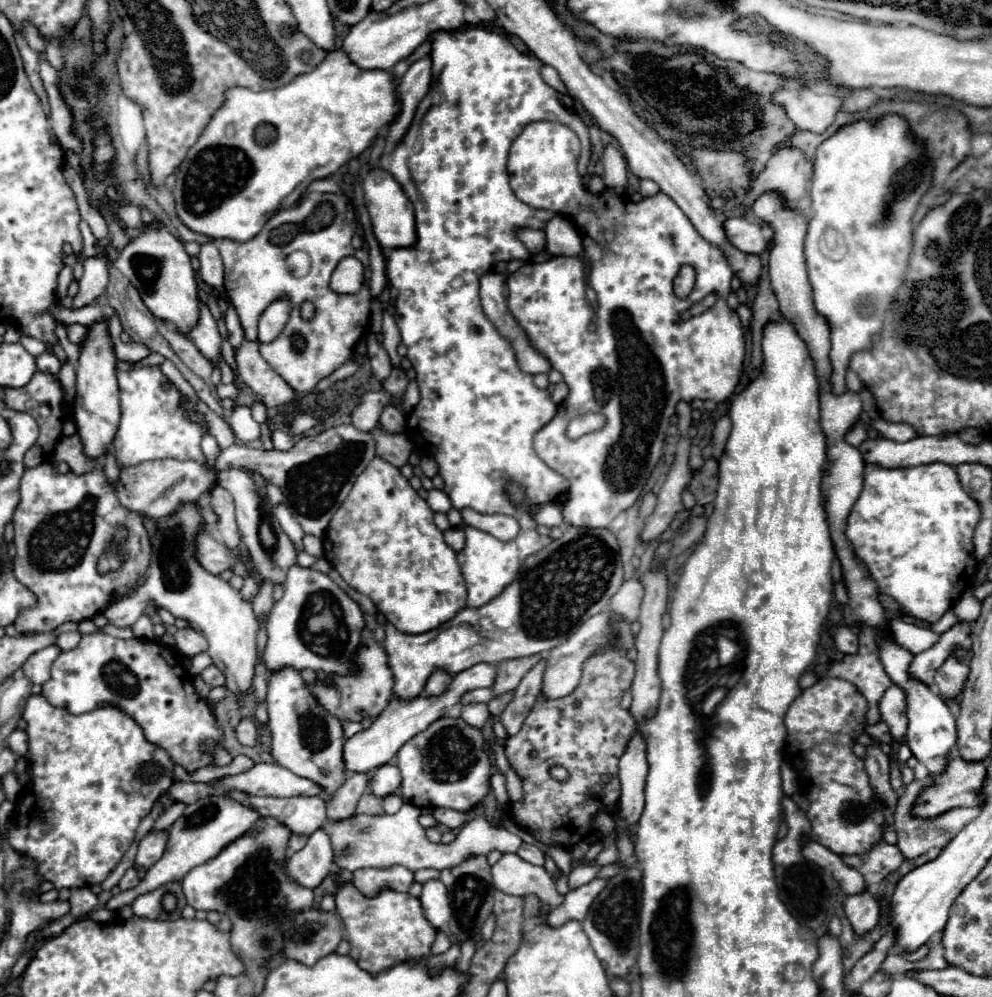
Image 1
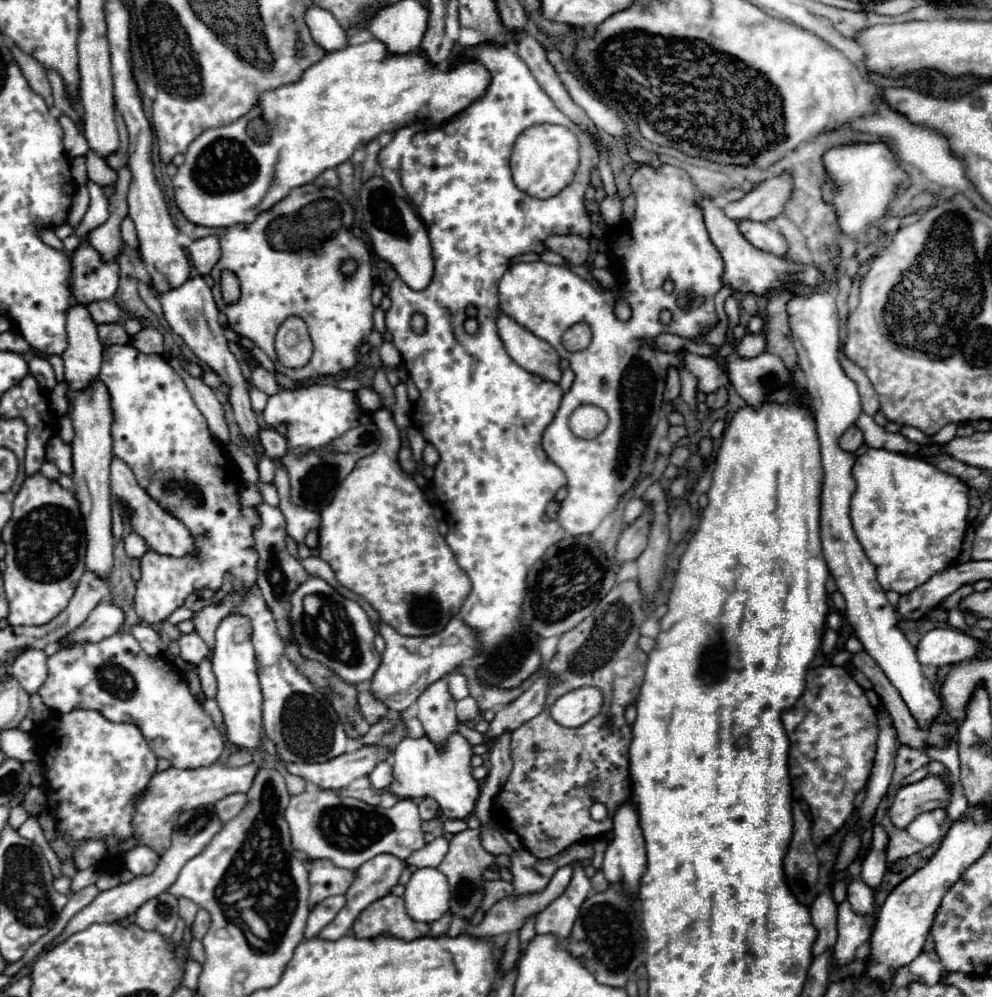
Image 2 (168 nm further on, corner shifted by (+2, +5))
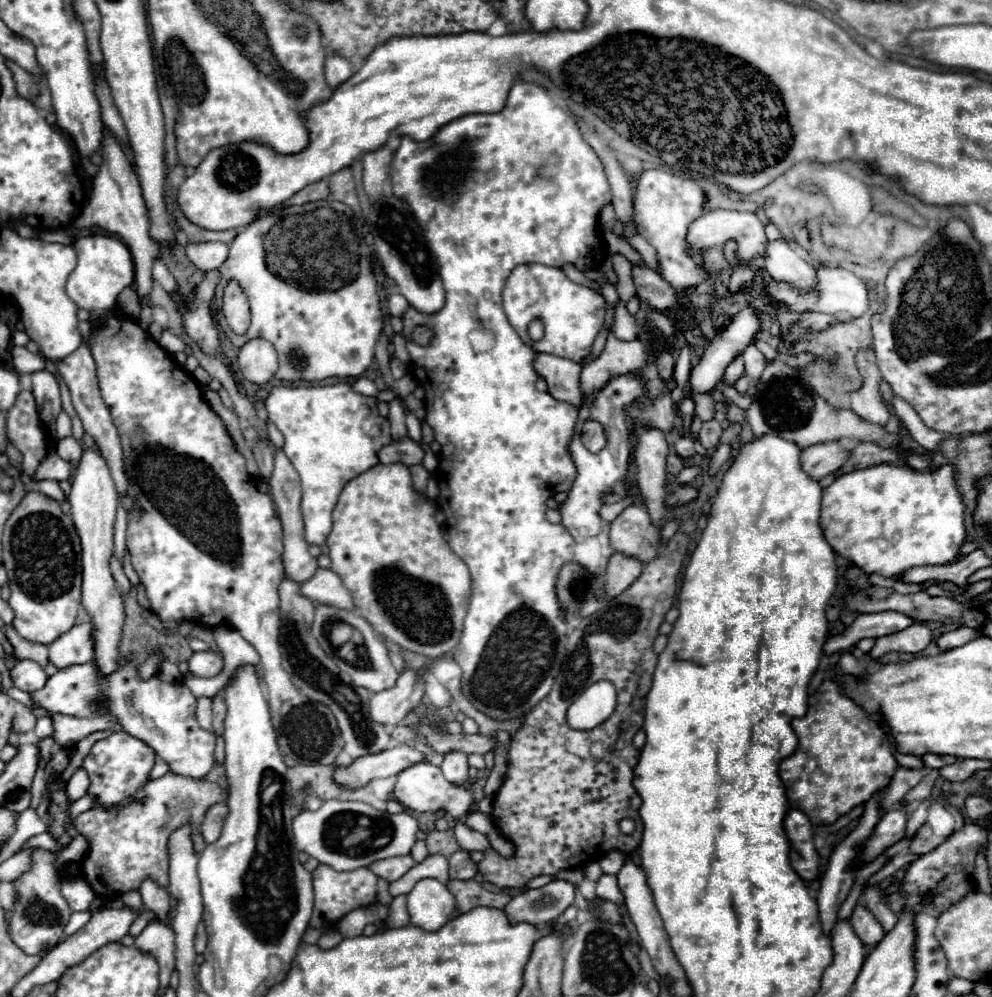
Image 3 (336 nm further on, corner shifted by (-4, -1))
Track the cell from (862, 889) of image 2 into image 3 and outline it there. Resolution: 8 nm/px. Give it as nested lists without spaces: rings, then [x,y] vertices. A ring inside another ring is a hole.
[[[856,905],[854,913],[850,917],[850,925],[852,925],[852,929],[856,929],[856,935],[860,937],[860,941],[864,941],[864,945],[868,945],[868,949],[874,949],[884,937],[880,923],[874,919],[874,915],[864,905]]]

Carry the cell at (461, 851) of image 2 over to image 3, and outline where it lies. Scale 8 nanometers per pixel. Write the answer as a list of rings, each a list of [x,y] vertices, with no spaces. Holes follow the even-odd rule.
[[[456,851],[450,857],[450,877],[452,879],[474,879],[478,867],[476,863],[468,857],[468,851]]]

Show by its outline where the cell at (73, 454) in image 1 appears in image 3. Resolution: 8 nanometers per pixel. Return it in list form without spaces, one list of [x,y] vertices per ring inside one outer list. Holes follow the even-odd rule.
[[[50,451],[48,459],[42,461],[34,473],[36,481],[42,479],[54,479],[54,481],[68,481],[72,477],[72,465],[56,455],[56,451]]]

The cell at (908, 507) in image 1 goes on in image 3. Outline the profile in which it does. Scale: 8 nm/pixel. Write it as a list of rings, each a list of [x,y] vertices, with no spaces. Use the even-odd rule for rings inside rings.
[[[876,465],[862,471],[840,475],[822,493],[820,525],[830,547],[860,567],[864,573],[880,573],[896,579],[902,571],[920,565],[946,565],[958,555],[960,545],[966,539],[964,531],[964,503],[958,487],[952,479],[952,465],[944,465],[936,471],[920,473],[910,467]]]

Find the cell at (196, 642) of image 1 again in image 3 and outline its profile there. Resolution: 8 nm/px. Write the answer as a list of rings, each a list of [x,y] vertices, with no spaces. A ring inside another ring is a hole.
[[[206,651],[206,653],[194,653],[188,661],[190,673],[196,677],[214,677],[224,669],[222,653]]]

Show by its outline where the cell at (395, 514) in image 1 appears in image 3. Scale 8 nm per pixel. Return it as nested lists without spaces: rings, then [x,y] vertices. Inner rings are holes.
[[[392,463],[392,465],[376,465],[368,471],[364,471],[362,475],[358,475],[356,479],[348,481],[346,487],[342,489],[340,493],[340,499],[338,499],[338,505],[334,509],[334,527],[332,527],[332,533],[328,535],[328,555],[332,559],[332,571],[342,579],[342,583],[346,585],[346,589],[350,591],[352,595],[352,601],[354,601],[354,607],[358,609],[358,613],[384,637],[388,639],[390,643],[398,645],[400,649],[404,651],[412,651],[412,653],[420,653],[428,659],[436,659],[436,657],[442,657],[446,653],[450,653],[458,641],[460,641],[460,635],[462,635],[462,621],[466,617],[466,609],[468,609],[468,601],[470,601],[470,573],[468,573],[468,567],[466,563],[452,553],[452,549],[448,547],[448,543],[444,541],[442,537],[442,529],[440,525],[436,523],[434,519],[434,505],[430,505],[420,493],[416,493],[416,489],[412,487],[412,477],[410,477],[410,471],[408,467],[404,467],[402,463]]]

